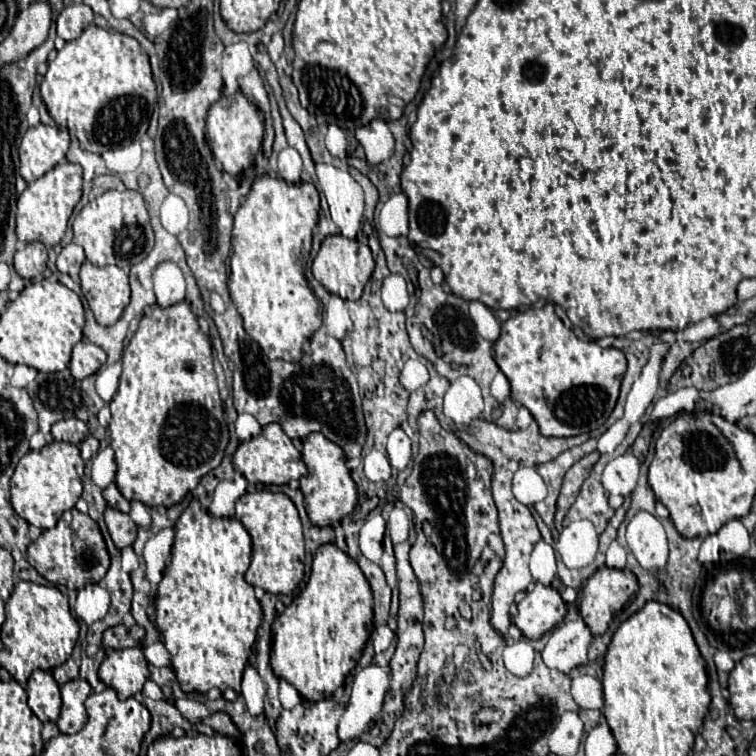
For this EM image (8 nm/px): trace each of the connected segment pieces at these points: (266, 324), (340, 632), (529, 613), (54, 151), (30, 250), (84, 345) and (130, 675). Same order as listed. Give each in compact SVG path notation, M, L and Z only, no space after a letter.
M267 173L263 175L257 175L253 185L251 185L251 191L247 193L245 201L241 203L239 211L235 213L235 225L233 225L233 233L231 233L231 245L233 245L233 255L231 255L231 273L229 273L229 293L231 293L231 299L233 303L237 305L237 311L239 315L243 317L243 327L245 331L261 345L261 349L265 351L265 355L269 359L283 359L283 361L299 361L301 355L303 355L303 341L307 337L311 337L319 327L321 327L321 313L319 313L319 301L317 297L313 295L313 291L309 289L307 285L307 279L305 279L305 265L307 265L307 259L309 259L309 253L311 253L311 233L313 233L313 227L317 223L317 217L319 217L319 193L315 189L313 183L307 183L307 181L299 181L297 185L289 185L287 181L281 181L281 177L271 177Z
M325 543L313 555L311 577L303 591L273 623L271 669L289 681L303 699L331 697L357 665L373 629L373 597L355 559L335 543Z
M535 583L535 587L527 591L517 609L515 625L529 639L539 639L567 615L567 603L559 591L541 583Z
M37 125L27 129L19 145L21 177L27 183L43 177L49 169L61 163L69 149L69 133L61 127Z
M39 241L29 243L23 251L15 253L15 271L23 279L33 279L47 267L47 247Z
M79 341L73 347L69 369L75 379L85 379L89 375L95 375L105 365L105 361L107 361L107 353L101 347L89 341Z
M129 647L113 651L99 667L99 679L117 691L117 697L129 699L141 693L143 683L149 677L149 665L141 647Z

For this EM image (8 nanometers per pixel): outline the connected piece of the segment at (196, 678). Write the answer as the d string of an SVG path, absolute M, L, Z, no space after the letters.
M193 499L191 505L181 513L175 523L175 547L171 563L163 573L157 589L155 601L155 625L163 631L163 643L171 655L173 671L185 693L207 693L209 689L219 689L225 693L233 689L241 691L241 677L249 657L253 655L253 645L257 639L257 627L261 625L261 605L253 593L253 585L245 581L245 571L251 561L251 537L247 529L235 519L215 519L201 509L199 501Z

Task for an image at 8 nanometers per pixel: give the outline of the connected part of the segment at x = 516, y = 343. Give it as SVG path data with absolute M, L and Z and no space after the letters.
M545 303L543 307L527 307L515 313L501 325L501 335L495 341L495 363L511 383L511 399L531 411L539 423L539 431L545 437L573 437L599 429L611 415L619 397L623 373L627 369L625 355L619 349L601 349L595 341L579 339L571 329L557 317L555 307Z

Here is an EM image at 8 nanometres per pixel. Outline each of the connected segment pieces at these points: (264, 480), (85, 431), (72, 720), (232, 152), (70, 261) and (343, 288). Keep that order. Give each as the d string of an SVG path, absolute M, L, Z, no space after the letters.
M269 423L261 429L257 437L239 443L233 455L233 463L237 471L241 471L247 477L247 481L261 483L261 485L283 485L283 483L289 483L291 479L299 479L301 475L307 475L301 453L295 449L295 445L285 435L279 423Z
M63 419L63 421L57 421L51 429L53 437L57 441L67 441L67 443L73 443L73 445L81 445L81 441L85 441L85 437L89 437L89 427L79 421L79 419Z
M69 681L61 687L63 707L61 717L57 721L57 727L61 733L77 733L85 727L87 711L85 711L85 699L91 695L91 685L87 681Z
M233 93L229 97L221 97L211 109L207 117L207 141L213 147L215 159L223 165L223 171L237 177L243 169L253 165L253 159L259 151L263 139L263 121L259 117L259 109L241 93Z
M69 243L57 257L57 269L71 277L79 275L81 265L85 263L85 251L77 243Z
M339 233L333 237L325 237L321 243L319 253L313 259L313 277L329 291L329 293L337 293L341 295L341 299L349 299L349 301L357 301L363 293L363 287L367 283L367 279L371 277L373 269L375 269L375 259L373 253L367 245L361 245L357 241L349 241L347 237L341 237Z

